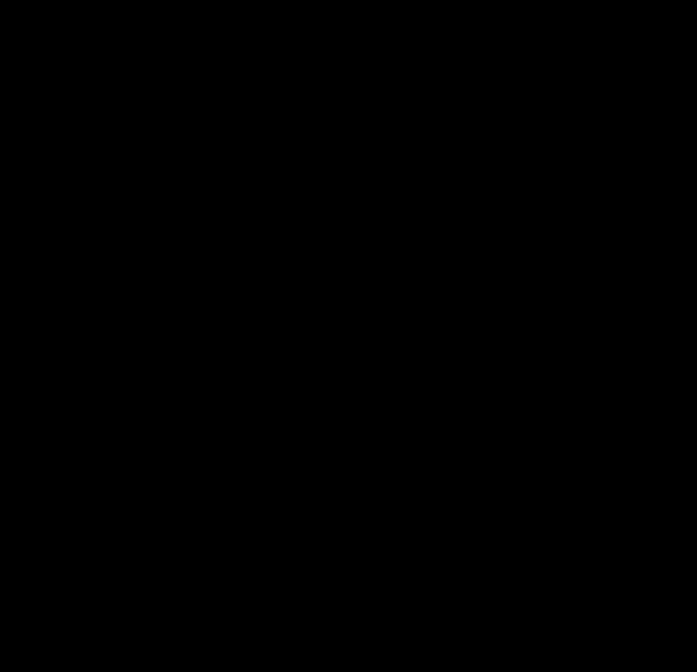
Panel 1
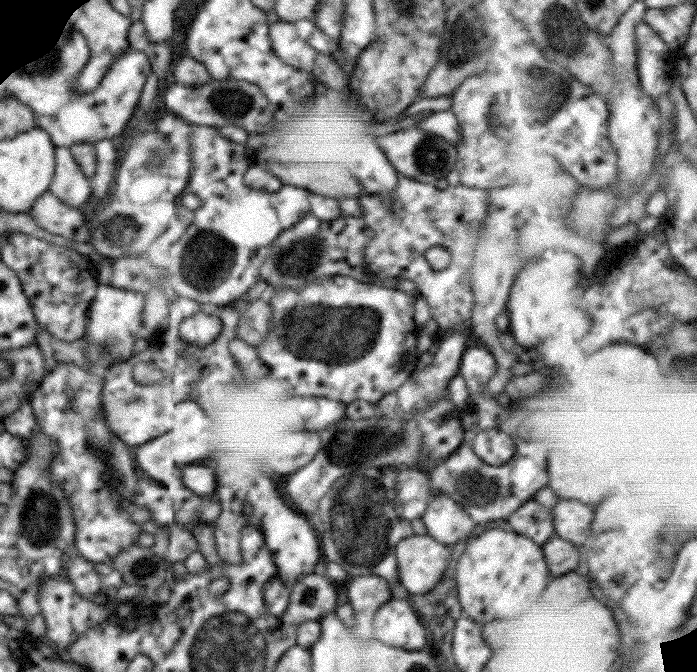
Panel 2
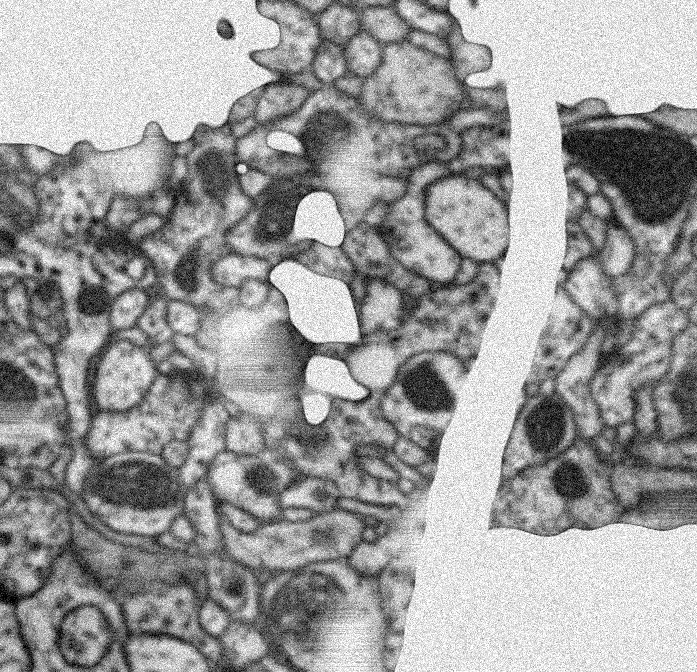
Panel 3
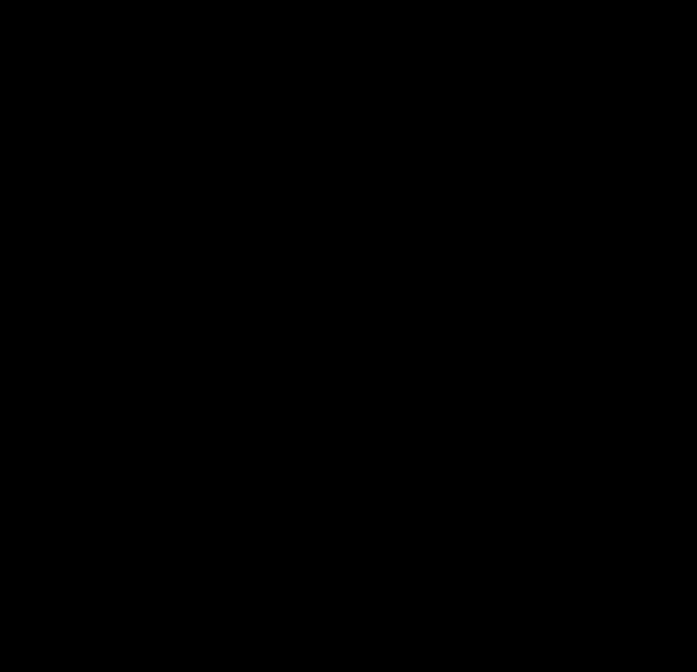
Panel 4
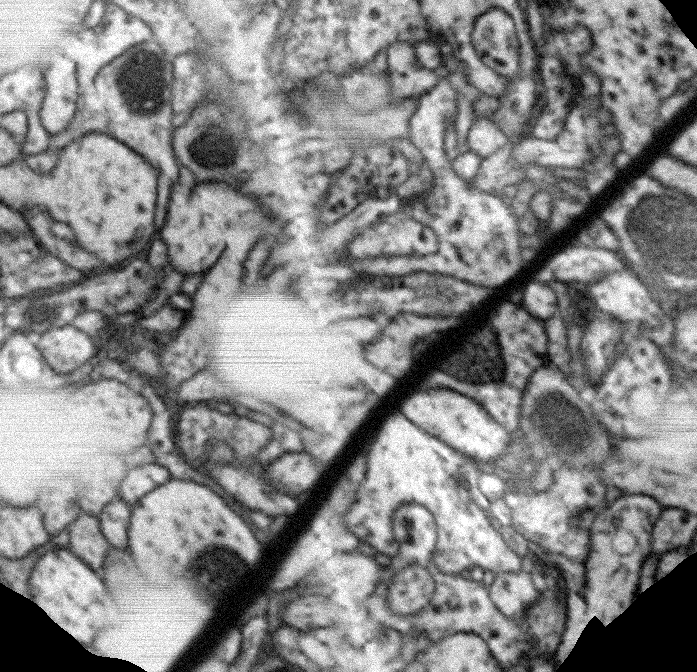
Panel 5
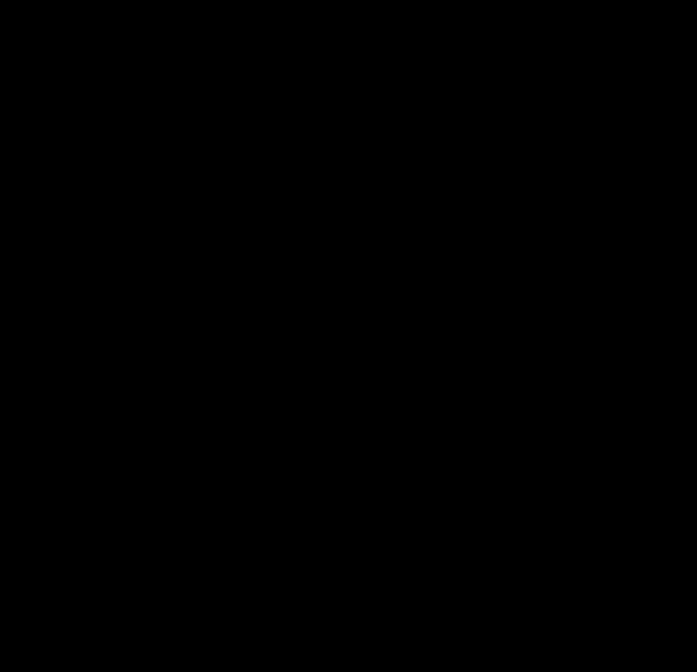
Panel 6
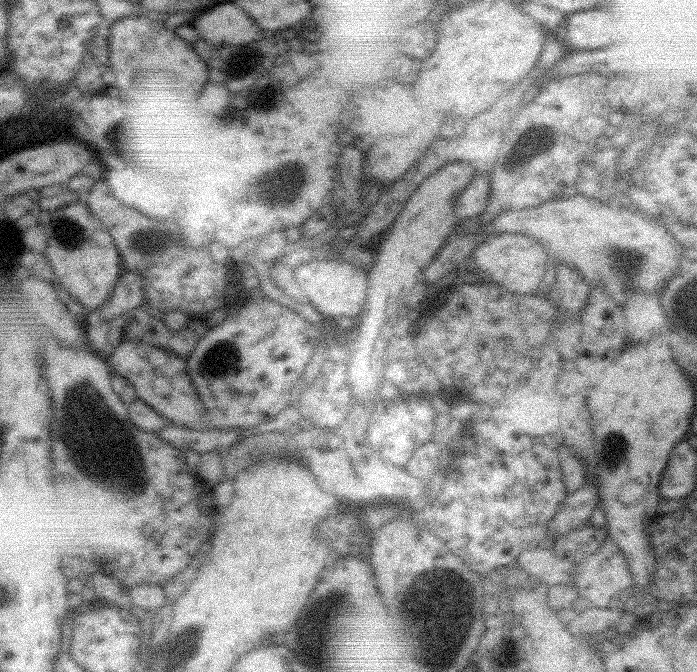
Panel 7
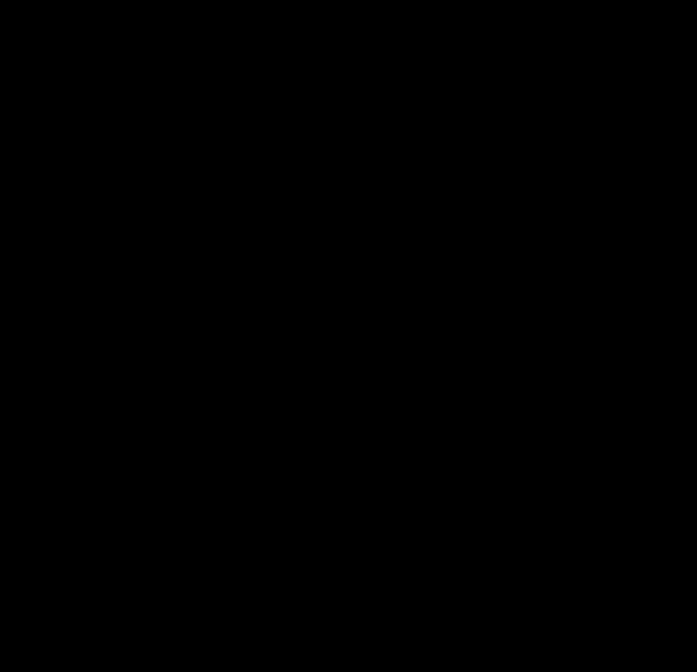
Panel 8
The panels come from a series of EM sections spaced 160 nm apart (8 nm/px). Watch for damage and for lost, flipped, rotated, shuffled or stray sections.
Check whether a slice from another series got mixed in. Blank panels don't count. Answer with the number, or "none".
7

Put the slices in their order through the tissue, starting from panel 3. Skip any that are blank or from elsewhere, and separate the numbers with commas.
3, 2, 5

